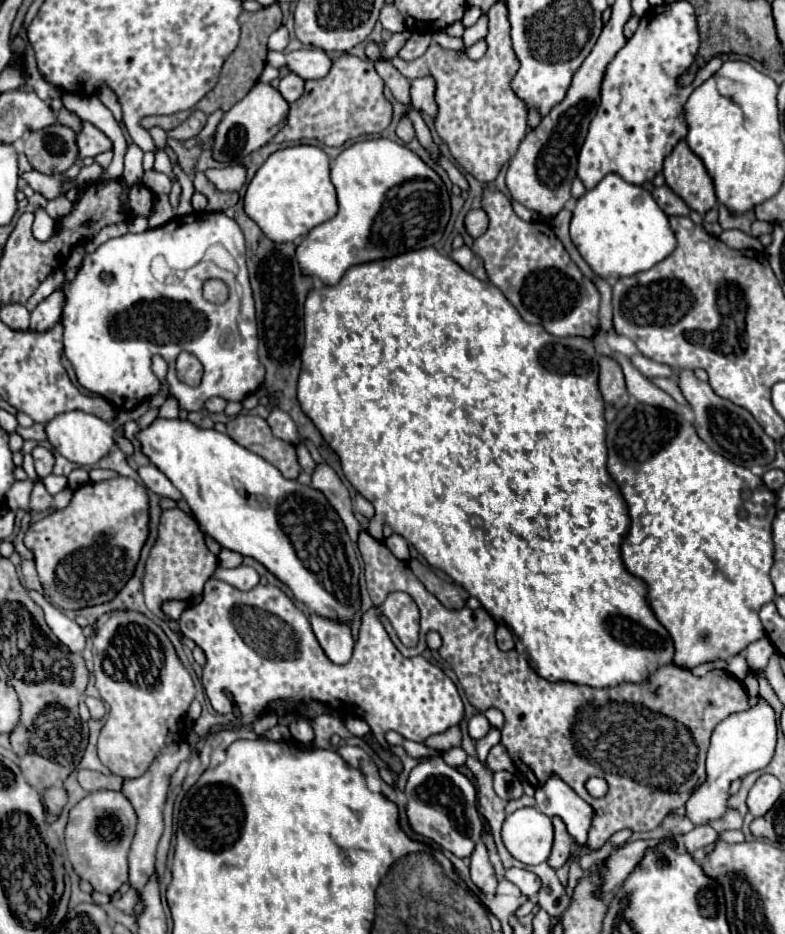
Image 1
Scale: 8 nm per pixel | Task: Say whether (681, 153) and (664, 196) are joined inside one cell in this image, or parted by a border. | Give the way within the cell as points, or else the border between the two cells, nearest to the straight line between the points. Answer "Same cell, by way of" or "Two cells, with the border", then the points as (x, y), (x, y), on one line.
Two cells, with the border (666, 184), (675, 193), (677, 193), (677, 195), (679, 195), (679, 197), (681, 197), (683, 201), (685, 201), (687, 207), (689, 207), (690, 210)

